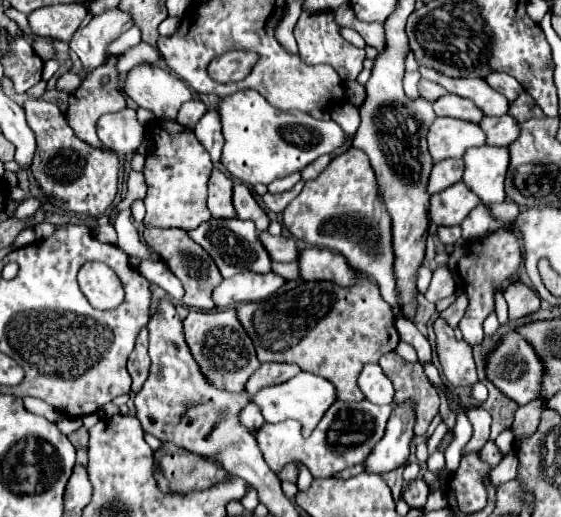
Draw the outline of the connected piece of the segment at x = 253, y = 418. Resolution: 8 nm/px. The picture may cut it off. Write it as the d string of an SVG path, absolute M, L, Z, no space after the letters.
M249 402L249 406L243 408L243 410L245 410L245 414L243 414L241 422L243 422L251 432L257 432L257 430L261 428L261 424L265 422L263 416L259 414L259 410L255 410L255 406L251 406L251 402Z

